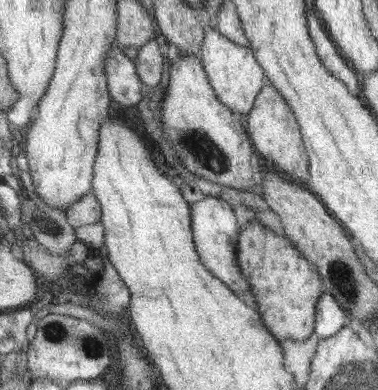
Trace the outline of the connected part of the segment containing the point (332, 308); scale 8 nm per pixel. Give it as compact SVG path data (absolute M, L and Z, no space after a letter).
M323 294L317 306L317 332L315 336L321 340L329 340L337 336L347 326L347 310L337 304L333 294Z

